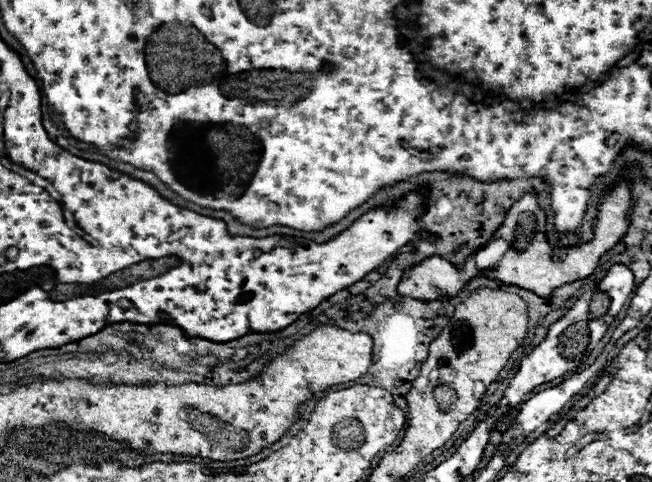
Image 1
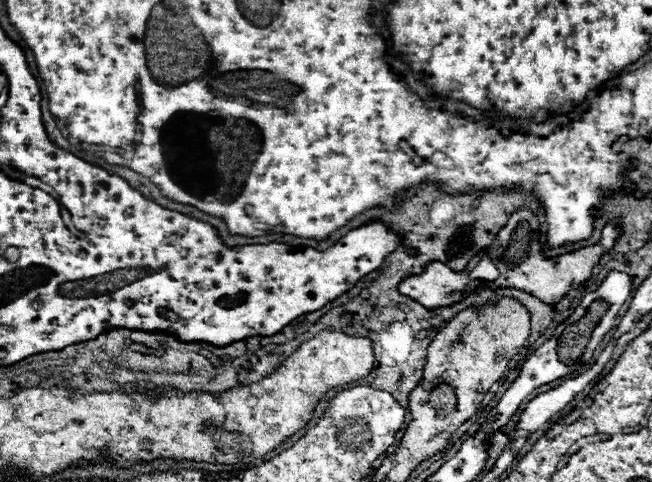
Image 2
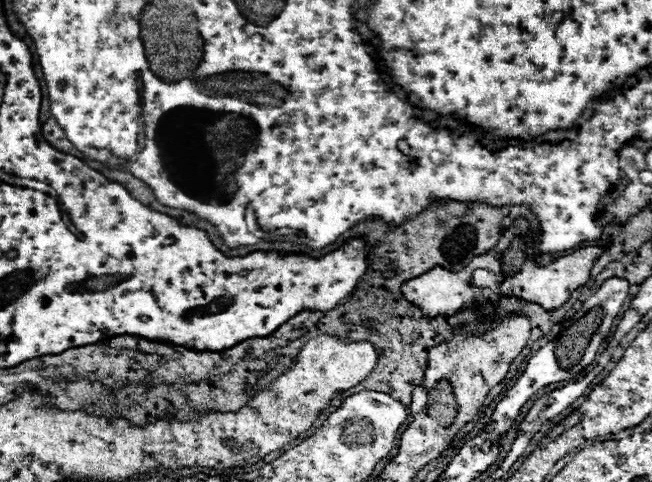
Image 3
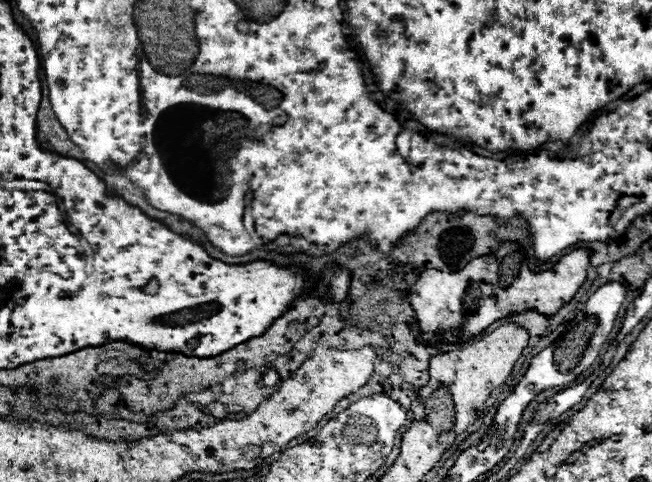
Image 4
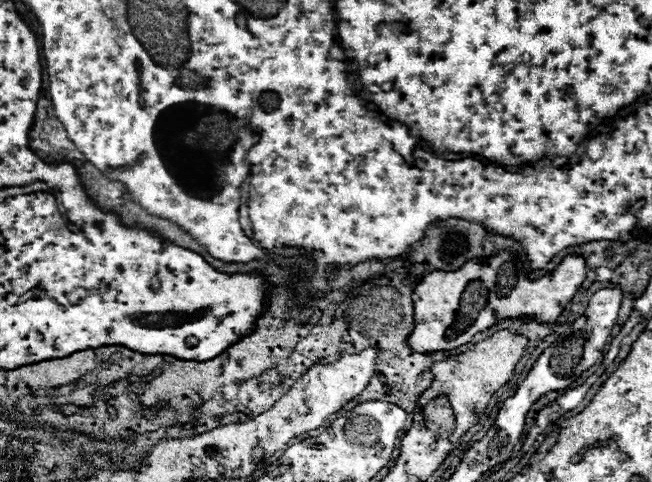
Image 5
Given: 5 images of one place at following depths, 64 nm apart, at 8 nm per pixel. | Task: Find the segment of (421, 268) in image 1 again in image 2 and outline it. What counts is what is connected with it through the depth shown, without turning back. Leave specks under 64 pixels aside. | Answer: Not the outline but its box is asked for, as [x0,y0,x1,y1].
[400,262,476,310]

